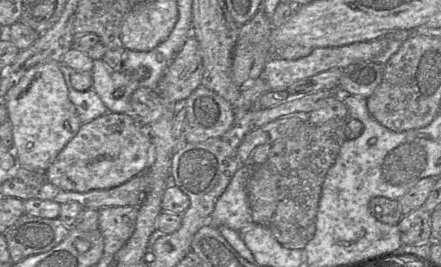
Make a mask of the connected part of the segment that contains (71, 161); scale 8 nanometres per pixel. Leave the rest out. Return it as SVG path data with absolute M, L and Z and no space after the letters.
M107 112L82 124L44 173L51 184L65 191L85 193L114 188L147 170L150 146L148 126L127 114Z

